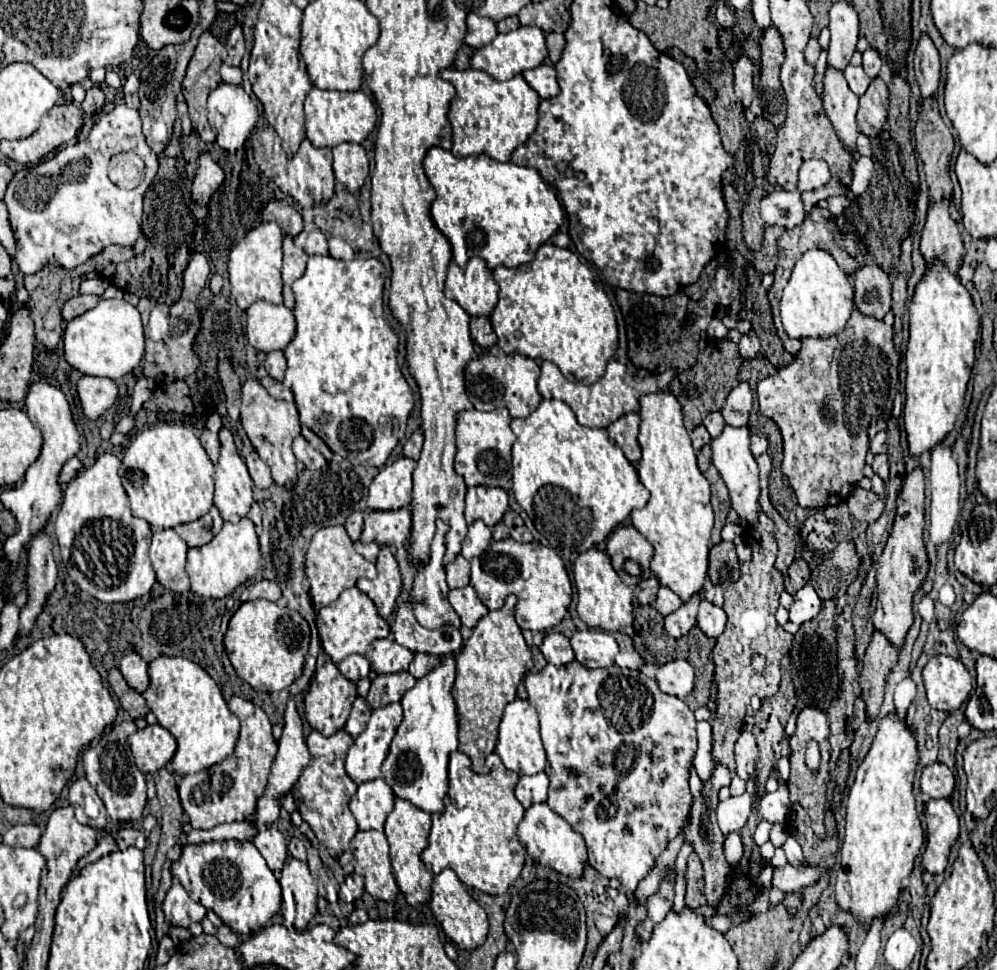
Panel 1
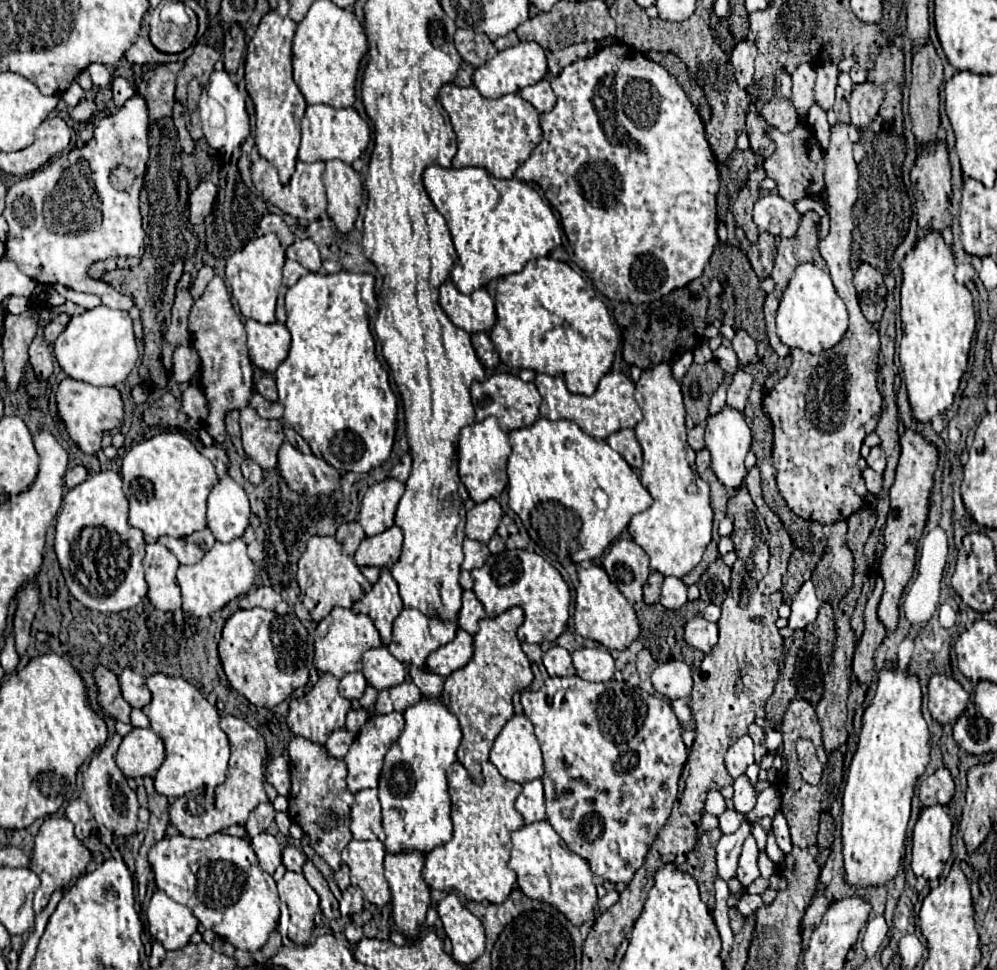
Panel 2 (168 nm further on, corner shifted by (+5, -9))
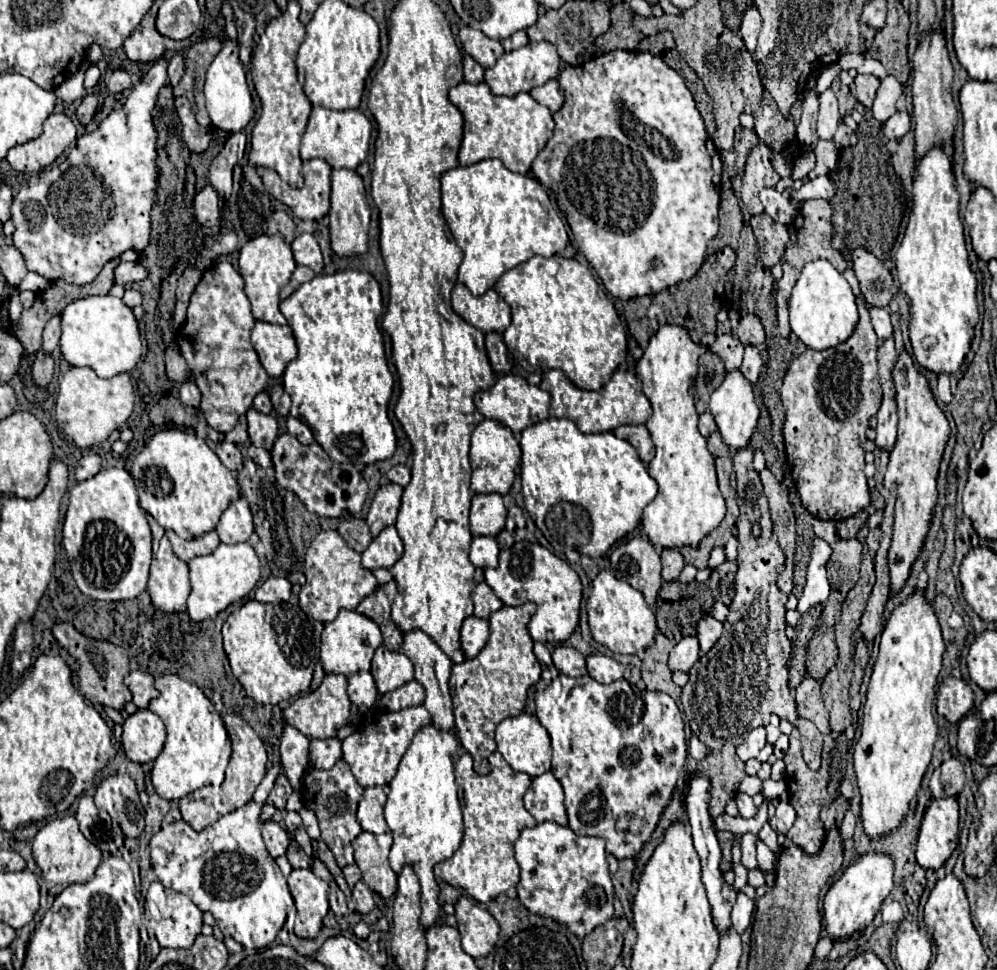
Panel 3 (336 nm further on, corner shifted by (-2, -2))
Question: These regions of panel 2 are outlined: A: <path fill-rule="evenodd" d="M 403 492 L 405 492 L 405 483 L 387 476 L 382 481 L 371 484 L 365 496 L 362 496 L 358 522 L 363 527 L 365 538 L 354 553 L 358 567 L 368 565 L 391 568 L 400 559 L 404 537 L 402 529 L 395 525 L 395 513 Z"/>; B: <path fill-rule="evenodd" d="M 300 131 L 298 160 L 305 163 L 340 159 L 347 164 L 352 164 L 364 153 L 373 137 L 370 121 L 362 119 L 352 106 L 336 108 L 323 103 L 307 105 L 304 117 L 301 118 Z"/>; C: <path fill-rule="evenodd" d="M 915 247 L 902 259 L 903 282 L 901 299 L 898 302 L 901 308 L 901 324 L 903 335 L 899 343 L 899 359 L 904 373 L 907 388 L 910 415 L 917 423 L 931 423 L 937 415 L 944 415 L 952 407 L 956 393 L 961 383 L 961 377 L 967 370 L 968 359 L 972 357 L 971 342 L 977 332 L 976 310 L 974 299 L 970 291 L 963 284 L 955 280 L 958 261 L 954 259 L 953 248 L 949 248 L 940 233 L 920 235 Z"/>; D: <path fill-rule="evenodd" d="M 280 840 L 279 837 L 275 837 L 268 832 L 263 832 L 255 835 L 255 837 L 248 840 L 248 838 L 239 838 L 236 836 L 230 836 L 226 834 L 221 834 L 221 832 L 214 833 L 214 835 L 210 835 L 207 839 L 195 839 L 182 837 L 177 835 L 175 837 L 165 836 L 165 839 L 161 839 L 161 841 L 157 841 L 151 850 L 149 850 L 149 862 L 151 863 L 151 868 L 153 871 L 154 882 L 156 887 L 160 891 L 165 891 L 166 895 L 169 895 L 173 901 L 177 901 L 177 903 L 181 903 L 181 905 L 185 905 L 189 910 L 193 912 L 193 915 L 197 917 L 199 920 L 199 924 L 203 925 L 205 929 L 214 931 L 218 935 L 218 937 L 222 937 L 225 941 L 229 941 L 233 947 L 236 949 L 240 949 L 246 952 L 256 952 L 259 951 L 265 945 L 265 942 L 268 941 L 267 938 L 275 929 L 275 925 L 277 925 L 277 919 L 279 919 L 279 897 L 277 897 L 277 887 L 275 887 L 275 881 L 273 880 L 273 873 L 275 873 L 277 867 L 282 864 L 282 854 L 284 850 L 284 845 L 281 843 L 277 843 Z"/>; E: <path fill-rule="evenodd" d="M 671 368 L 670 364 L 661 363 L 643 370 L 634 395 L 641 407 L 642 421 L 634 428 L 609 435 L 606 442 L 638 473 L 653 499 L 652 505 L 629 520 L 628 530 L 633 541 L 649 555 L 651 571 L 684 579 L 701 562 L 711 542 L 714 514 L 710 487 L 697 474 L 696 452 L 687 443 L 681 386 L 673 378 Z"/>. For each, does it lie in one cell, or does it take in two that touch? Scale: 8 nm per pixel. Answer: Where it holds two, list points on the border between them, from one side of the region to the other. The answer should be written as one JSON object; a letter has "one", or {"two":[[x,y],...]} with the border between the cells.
{"A":{"two":[[394,524],[381,532],[365,536]]},"B":"one","C":"one","D":{"two":[[250,840],[249,842],[259,866],[271,875]]},"E":{"two":[[634,428],[635,437],[642,452],[638,473]]}}

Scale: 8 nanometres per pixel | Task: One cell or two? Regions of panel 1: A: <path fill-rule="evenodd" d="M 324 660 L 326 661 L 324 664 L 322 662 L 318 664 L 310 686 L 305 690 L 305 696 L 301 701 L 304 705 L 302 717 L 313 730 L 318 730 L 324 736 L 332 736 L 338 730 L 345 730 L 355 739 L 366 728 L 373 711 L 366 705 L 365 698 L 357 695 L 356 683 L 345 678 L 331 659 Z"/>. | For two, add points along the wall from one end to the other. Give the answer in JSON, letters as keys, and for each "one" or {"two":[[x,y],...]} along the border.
{"A":{"two":[[357,695],[342,726],[343,729]]}}

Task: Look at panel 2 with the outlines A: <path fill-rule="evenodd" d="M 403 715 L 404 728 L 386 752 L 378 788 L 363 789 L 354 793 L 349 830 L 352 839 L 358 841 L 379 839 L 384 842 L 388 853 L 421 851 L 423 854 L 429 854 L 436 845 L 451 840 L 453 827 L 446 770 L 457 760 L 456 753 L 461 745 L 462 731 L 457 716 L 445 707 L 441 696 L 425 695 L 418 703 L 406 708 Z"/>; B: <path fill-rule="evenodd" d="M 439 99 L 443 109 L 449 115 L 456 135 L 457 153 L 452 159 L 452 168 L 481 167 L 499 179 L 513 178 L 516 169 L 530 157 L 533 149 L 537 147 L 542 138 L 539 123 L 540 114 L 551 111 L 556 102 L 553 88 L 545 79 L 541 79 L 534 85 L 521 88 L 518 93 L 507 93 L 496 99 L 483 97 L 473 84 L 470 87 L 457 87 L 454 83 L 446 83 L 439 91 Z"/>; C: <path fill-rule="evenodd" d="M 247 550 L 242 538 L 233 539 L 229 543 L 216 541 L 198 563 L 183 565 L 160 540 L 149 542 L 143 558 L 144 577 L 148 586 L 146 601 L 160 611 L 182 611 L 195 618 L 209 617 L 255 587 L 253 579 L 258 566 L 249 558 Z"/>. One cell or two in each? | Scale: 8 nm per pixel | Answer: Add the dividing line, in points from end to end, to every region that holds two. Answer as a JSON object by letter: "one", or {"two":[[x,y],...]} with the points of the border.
{"A":{"two":[[378,788],[377,796],[381,808],[382,829],[385,836],[384,842]]},"B":{"two":[[517,94],[529,103],[540,113]]},"C":{"two":[[180,564],[176,568],[175,578],[180,590],[182,610]]}}

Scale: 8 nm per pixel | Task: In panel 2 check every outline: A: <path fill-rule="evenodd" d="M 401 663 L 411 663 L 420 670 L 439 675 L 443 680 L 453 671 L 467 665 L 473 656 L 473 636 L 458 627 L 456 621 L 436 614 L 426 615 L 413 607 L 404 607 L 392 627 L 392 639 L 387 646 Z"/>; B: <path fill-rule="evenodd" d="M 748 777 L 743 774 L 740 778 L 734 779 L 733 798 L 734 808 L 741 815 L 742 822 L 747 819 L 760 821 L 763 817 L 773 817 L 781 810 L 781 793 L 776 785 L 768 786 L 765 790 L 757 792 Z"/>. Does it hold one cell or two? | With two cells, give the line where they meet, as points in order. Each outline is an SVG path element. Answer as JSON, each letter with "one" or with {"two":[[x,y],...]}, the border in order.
{"A":{"two":[[459,627],[451,640],[436,648],[424,660],[425,670]]},"B":{"two":[[758,793],[755,804],[746,813],[742,812],[740,814]]}}

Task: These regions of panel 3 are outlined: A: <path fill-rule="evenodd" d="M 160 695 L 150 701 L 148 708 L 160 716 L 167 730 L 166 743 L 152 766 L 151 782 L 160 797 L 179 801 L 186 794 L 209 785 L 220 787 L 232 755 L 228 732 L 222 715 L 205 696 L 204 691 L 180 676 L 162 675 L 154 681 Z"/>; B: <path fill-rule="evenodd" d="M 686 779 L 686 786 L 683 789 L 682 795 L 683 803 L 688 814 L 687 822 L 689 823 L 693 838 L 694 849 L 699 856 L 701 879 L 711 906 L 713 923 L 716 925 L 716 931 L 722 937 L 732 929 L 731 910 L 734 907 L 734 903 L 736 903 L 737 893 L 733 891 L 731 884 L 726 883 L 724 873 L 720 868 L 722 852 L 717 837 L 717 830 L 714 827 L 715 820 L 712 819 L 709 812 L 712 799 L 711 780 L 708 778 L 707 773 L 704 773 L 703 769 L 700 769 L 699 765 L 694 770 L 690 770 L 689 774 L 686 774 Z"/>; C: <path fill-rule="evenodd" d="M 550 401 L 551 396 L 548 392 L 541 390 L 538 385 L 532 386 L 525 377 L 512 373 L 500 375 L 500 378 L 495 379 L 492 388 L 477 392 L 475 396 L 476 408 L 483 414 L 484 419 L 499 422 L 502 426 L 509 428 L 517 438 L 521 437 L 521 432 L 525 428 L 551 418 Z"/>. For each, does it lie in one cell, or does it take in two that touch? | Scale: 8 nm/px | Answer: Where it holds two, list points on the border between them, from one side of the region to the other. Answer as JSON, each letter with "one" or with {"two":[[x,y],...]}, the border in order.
{"A":"one","B":"one","C":"one"}

